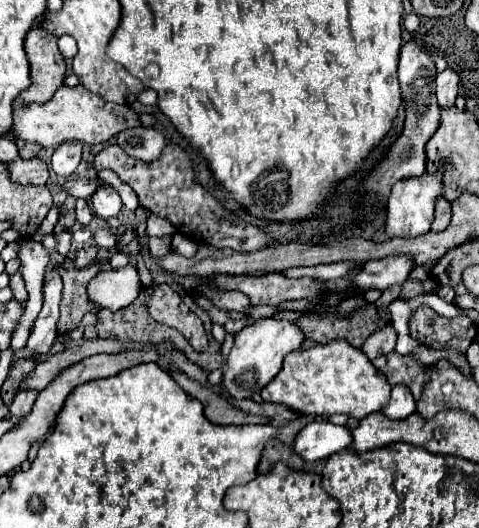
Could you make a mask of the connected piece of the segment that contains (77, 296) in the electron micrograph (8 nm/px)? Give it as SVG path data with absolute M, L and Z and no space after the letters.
M93 263L87 269L63 269L63 299L61 299L61 319L57 323L57 331L63 333L67 329L73 329L81 323L83 315L89 311L97 311L89 299L87 299L87 283L103 269L101 263Z

